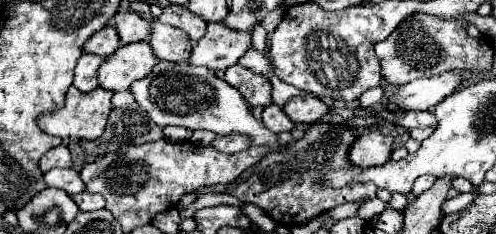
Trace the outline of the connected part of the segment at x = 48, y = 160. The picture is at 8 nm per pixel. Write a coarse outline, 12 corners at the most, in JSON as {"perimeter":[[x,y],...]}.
{"perimeter":[[66,146],[50,148],[40,158],[40,170],[70,168]]}

